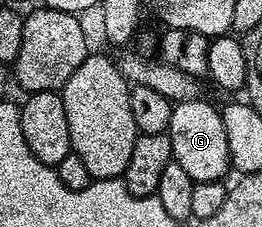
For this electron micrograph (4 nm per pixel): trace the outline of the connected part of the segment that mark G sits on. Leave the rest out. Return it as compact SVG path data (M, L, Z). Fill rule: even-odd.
M199 96L187 102L174 103L168 131L172 140L173 161L178 162L195 183L220 182L232 170L228 156L228 136L224 136L221 109L204 99L205 97Z

